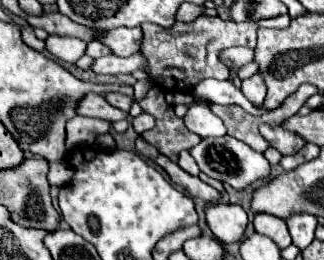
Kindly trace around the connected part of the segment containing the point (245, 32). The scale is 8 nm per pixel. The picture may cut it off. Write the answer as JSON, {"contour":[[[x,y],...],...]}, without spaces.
{"contour":[[[199,16],[193,24],[181,24],[173,28],[159,28],[157,24],[143,24],[143,40],[139,54],[147,60],[147,74],[153,80],[159,80],[163,90],[173,92],[191,92],[205,78],[227,80],[229,68],[219,62],[219,52],[231,46],[251,46],[255,48],[257,30],[259,28],[285,28],[289,24],[289,16],[277,16],[257,22],[225,22],[219,16]]]}

